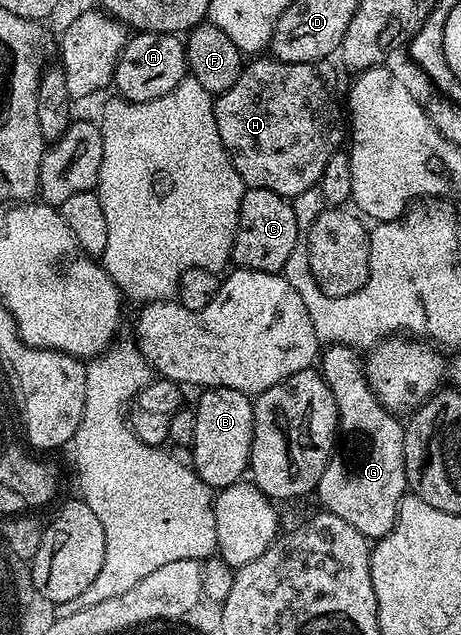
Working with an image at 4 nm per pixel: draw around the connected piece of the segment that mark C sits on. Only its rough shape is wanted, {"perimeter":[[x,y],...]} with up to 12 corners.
{"perimeter":[[251,187],[230,257],[282,273],[300,247],[295,204]]}

